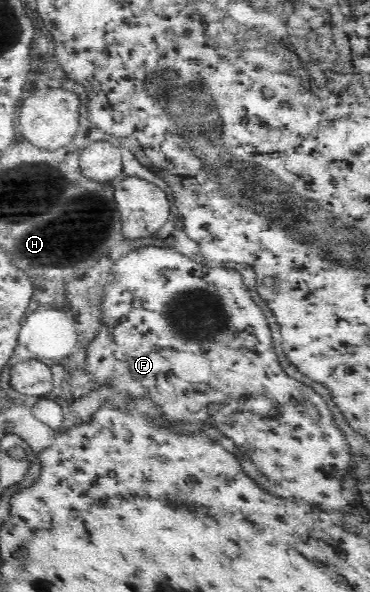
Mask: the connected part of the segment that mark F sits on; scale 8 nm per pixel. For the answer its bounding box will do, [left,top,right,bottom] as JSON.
[86,246,350,510]

